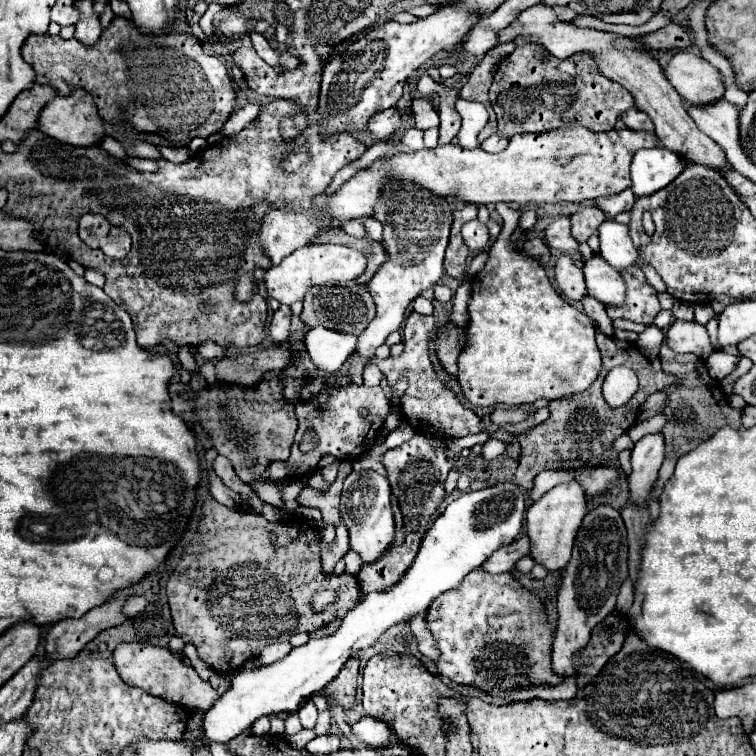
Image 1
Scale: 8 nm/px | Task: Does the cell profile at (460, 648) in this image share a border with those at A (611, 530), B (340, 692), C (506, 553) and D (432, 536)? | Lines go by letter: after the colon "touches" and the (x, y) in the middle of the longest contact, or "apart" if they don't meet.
A: touches (551, 656)
B: apart
C: touches (495, 573)
D: touches (452, 589)

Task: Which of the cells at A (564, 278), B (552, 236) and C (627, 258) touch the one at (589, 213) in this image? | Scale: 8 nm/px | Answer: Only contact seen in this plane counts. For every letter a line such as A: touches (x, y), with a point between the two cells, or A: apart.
A: apart
B: touches (570, 231)
C: touches (599, 224)

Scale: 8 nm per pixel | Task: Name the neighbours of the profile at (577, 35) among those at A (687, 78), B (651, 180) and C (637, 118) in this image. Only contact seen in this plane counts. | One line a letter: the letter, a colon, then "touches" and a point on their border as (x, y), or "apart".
A: touches (673, 86)
B: touches (674, 152)
C: touches (648, 116)

